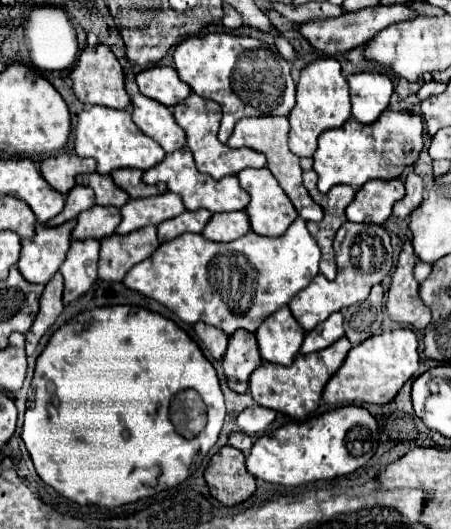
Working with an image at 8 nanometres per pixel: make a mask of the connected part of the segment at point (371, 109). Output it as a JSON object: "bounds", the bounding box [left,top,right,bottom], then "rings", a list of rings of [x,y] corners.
{"bounds":[349,71,393,123],"rings":[[[363,71],[349,77],[353,119],[373,123],[387,107],[393,93],[393,83],[379,71]]]}

